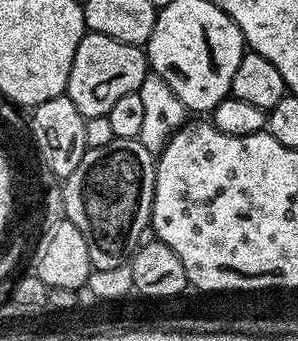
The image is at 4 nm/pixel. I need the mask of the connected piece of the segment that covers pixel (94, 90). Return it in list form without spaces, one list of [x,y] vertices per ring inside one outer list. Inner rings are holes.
[[[87,31],[81,43],[77,43],[77,55],[73,55],[65,95],[73,99],[73,107],[77,107],[83,117],[105,117],[121,95],[137,93],[148,75],[147,54],[140,46]]]

